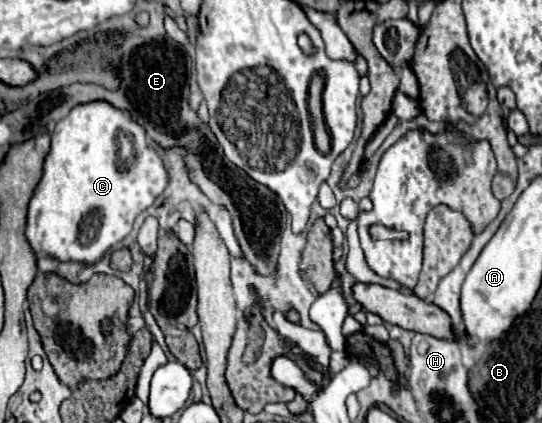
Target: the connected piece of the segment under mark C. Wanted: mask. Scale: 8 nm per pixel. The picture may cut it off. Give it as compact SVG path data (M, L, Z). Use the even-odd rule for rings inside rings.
M104 100L78 104L66 118L56 122L52 132L52 148L44 162L44 176L30 200L26 226L28 242L34 252L44 250L58 260L82 260L92 264L100 260L110 246L128 236L136 216L154 204L168 182L170 170L166 170L162 154L152 148L152 140L146 136L144 126L132 120L126 110Z

